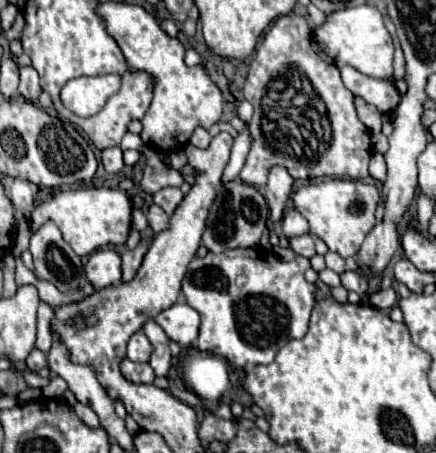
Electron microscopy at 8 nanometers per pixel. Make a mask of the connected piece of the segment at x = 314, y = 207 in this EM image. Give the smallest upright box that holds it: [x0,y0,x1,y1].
[293,178,377,258]

